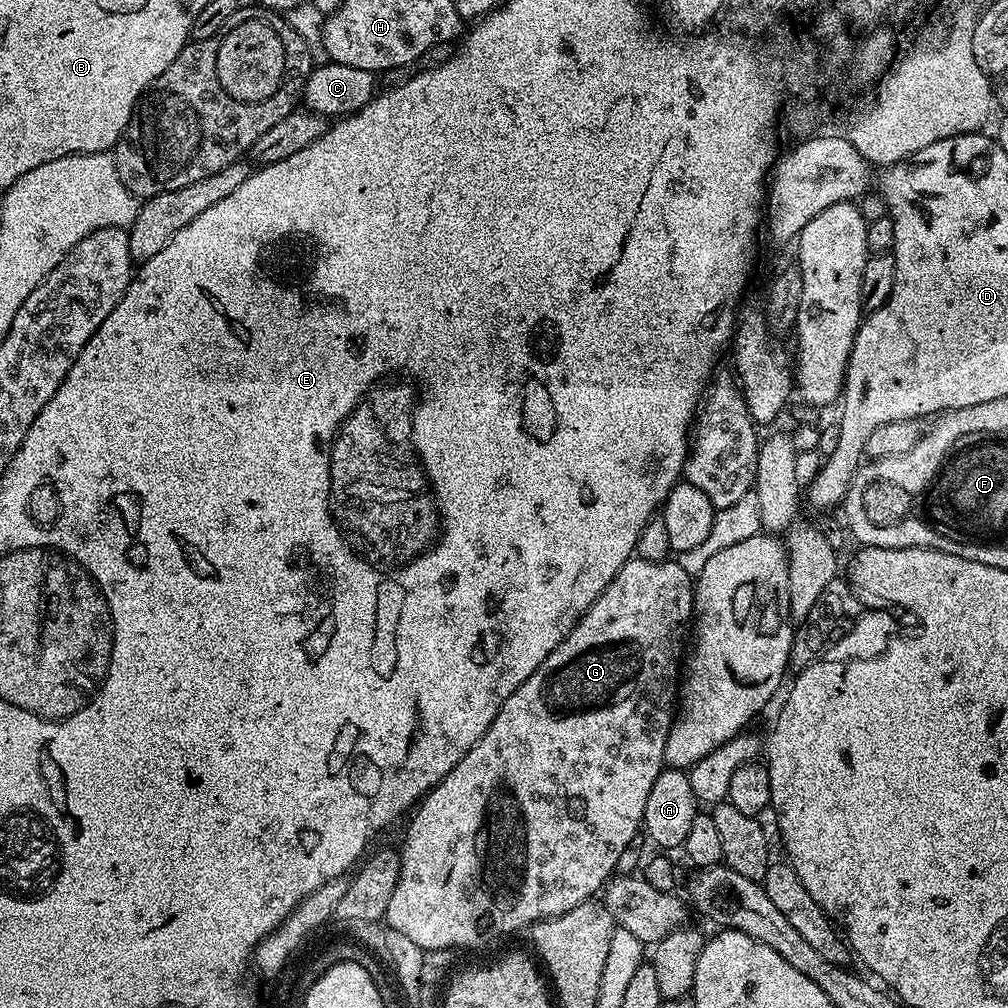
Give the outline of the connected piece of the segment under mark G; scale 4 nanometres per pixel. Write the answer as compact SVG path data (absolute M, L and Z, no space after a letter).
M639 558L627 560L622 566L622 570L618 570L618 574L610 582L610 586L606 586L606 590L602 590L602 594L597 600L584 611L584 617L572 627L570 634L566 634L566 638L562 638L562 642L558 642L558 646L549 654L546 662L542 662L542 666L538 666L538 670L534 670L534 674L530 674L530 678L526 678L526 682L522 682L522 686L518 686L518 690L514 690L514 694L510 694L510 698L506 698L506 702L502 702L494 722L490 722L486 734L482 734L480 741L465 754L462 762L458 762L458 766L454 766L454 770L450 770L450 774L446 774L446 778L442 778L442 782L434 785L429 790L428 795L419 801L418 807L411 813L411 816L413 816L412 821L408 824L408 833L404 836L404 848L401 847L399 849L400 873L398 874L398 886L394 886L394 894L390 897L390 906L386 917L388 928L398 930L398 934L406 934L406 938L411 938L419 948L425 950L476 948L479 944L488 944L491 940L498 939L499 936L508 936L511 932L522 931L523 928L524 931L531 929L532 925L537 924L539 920L545 920L558 914L566 914L566 910L574 910L574 906L593 899L603 889L604 885L612 879L614 873L619 869L616 867L619 866L620 859L624 856L624 851L631 846L636 832L638 836L641 831L644 822L644 811L646 810L646 797L650 795L650 789L654 786L654 778L658 778L658 774L664 771L666 767L664 762L666 738L672 729L672 717L678 704L678 689L682 679L682 657L686 652L686 644L684 648L684 627L687 624L689 627L690 621L694 616L693 573L688 573L682 565L675 564L674 560L672 558L667 560L642 560Z

